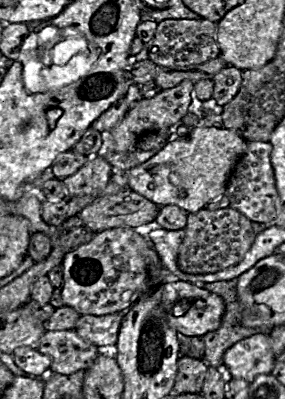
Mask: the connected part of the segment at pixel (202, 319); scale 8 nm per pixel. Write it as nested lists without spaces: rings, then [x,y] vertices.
[[[167,273],[162,284],[162,307],[169,325],[186,336],[203,336],[216,330],[225,311],[224,301],[219,295],[188,281],[169,280]]]

